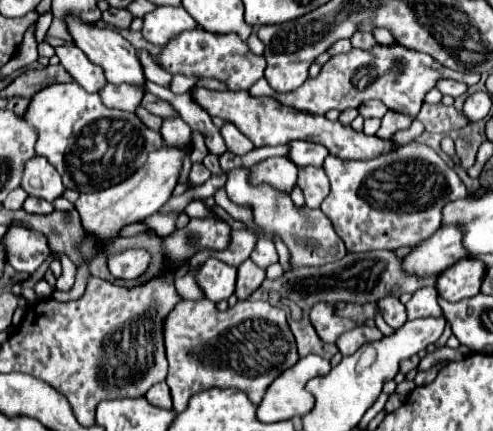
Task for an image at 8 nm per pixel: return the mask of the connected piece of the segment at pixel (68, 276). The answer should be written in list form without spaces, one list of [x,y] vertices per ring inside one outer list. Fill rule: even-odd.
[[[63,253],[57,254],[62,266],[62,274],[56,280],[56,289],[69,291],[75,282],[76,265]]]

